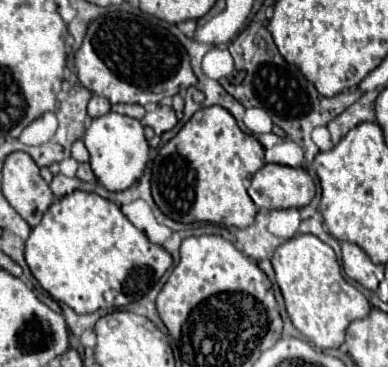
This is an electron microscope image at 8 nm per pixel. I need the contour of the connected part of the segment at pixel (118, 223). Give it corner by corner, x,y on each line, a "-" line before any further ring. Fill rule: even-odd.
79,190
49,206
43,220
27,238
25,260
41,288
77,314
125,306
143,298
171,266
169,252
151,244
147,236
123,216
119,206
97,194
-
109,290
115,292
111,304
105,300
105,292

